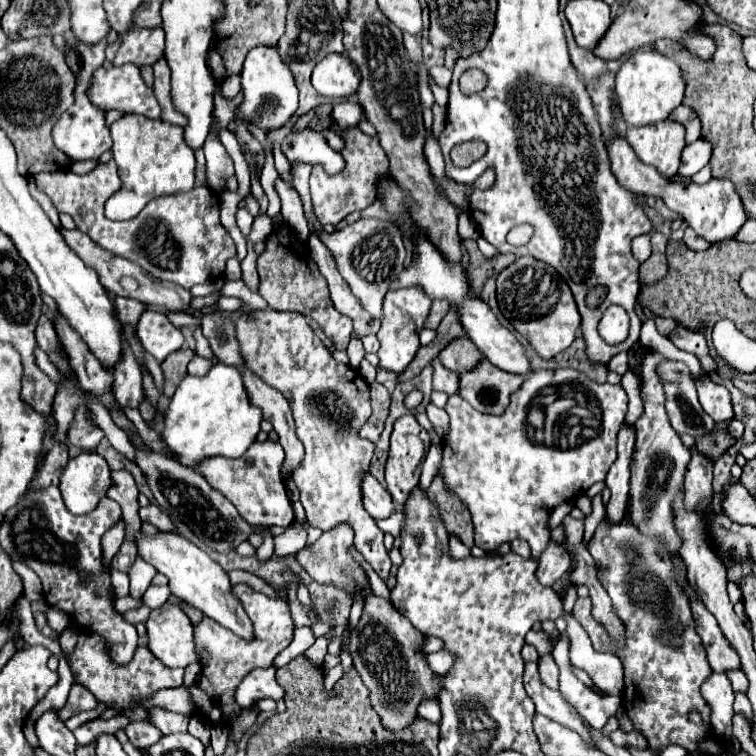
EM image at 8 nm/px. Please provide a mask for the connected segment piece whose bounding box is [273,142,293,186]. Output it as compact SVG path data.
M274 142L273 156L279 178L282 179L285 183L289 184L290 186L293 186L291 165L282 153L281 146L279 143Z

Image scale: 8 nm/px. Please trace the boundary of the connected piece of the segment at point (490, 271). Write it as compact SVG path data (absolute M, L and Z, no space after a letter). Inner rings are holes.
M478 252L472 254L472 258L468 262L468 280L470 280L470 286L472 286L472 294L478 296L486 278L502 272L506 266L512 264L512 260L514 260L512 254L498 254L494 258L484 258Z

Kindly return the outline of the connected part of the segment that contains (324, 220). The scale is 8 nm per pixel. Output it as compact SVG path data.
M332 124L332 128L346 140L344 150L340 152L346 160L346 168L338 176L326 176L322 172L322 168L316 166L310 174L311 201L316 218L320 220L322 226L338 224L342 218L346 218L354 210L364 210L366 206L370 206L376 200L376 180L388 174L388 158L386 158L386 152L382 150L378 138L366 136L358 128L352 128L348 132L340 132L336 128L336 124Z

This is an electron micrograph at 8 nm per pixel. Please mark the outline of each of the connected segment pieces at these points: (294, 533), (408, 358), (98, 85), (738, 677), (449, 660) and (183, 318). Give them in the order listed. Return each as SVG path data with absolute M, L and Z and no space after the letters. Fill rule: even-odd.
M294 522L282 536L274 536L274 554L288 556L296 554L306 544L306 530L302 524Z
M406 288L406 290L392 290L384 298L384 310L382 310L382 326L378 330L378 340L380 340L380 366L386 370L392 370L400 374L414 358L414 354L420 348L420 330L426 326L428 314L430 314L430 304L432 300L424 296L422 290L418 288Z
M108 66L94 72L90 100L104 110L140 112L148 118L160 118L160 106L154 92L144 86L140 74L130 74L130 66Z
M728 670L726 676L728 676L728 680L732 682L732 688L734 688L734 690L746 692L746 676L744 676L740 670Z
M440 650L436 654L428 654L428 664L430 664L430 668L434 672L444 674L454 664L454 654L452 652L444 652L444 650Z
M169 312L167 313L167 317L169 321L178 328L200 325L200 320L197 318L188 318L188 315L184 313L178 314Z

